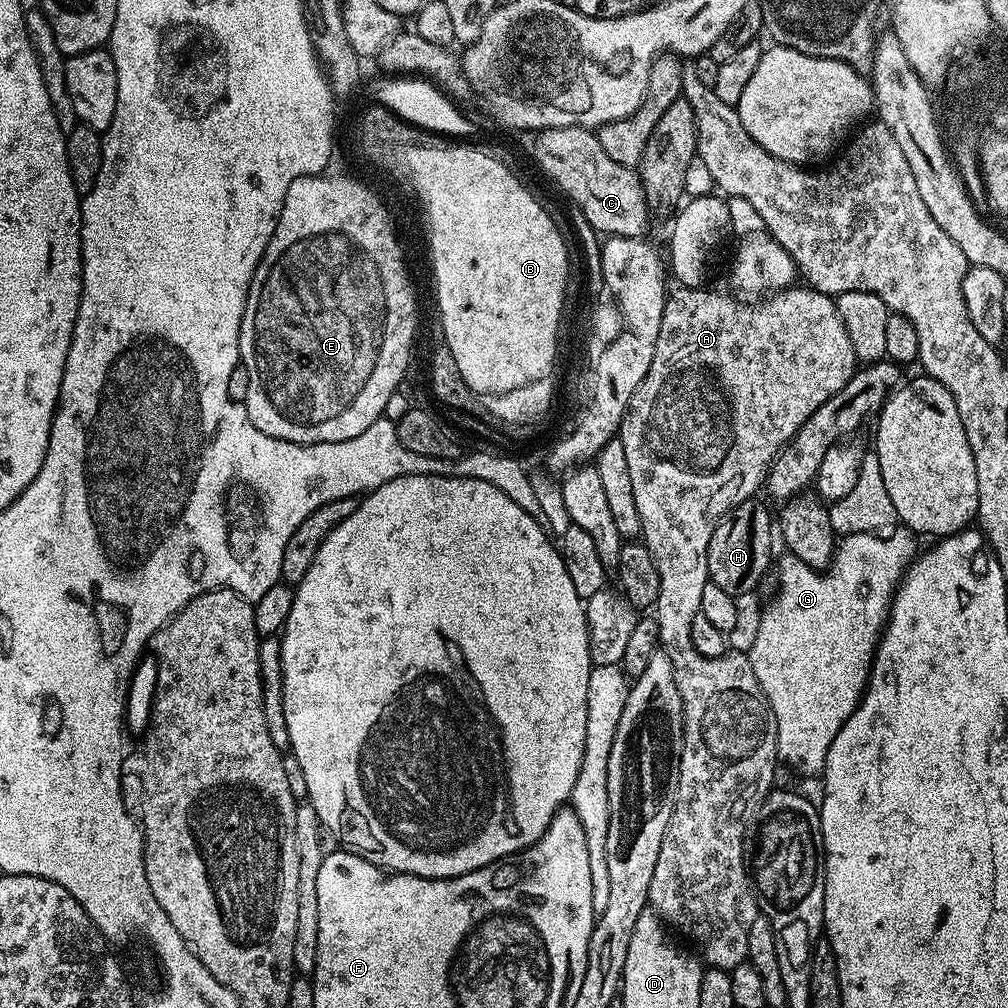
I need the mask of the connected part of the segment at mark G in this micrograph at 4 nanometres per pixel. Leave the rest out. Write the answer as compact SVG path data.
M898 530L892 536L850 534L837 543L832 562L824 571L806 566L791 554L784 554L780 560L776 597L760 616L746 664L774 710L776 755L800 776L819 777L823 773L830 742L834 742L838 730L842 730L864 696L892 600L918 552L915 539L908 530Z

